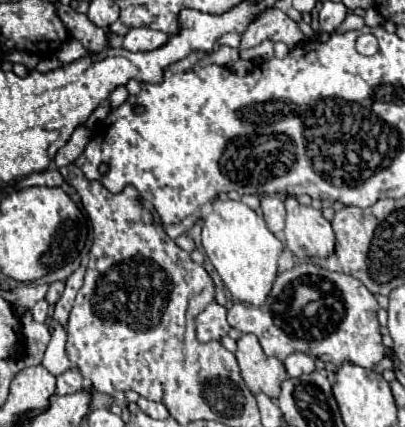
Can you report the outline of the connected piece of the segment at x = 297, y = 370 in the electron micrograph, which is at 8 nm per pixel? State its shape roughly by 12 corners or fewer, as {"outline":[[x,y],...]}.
{"outline":[[303,352],[285,358],[289,376],[303,376],[315,370],[315,360]]}

